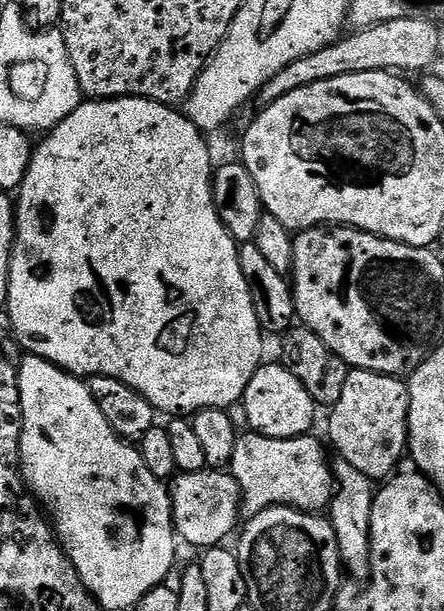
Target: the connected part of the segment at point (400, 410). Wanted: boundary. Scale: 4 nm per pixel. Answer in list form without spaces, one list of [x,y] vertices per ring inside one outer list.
[[[350,369],[347,384],[343,384],[343,396],[328,411],[329,438],[340,458],[347,460],[351,468],[359,468],[363,476],[384,480],[397,469],[401,459],[406,457],[409,444],[409,388],[400,378],[376,374],[366,370]]]

